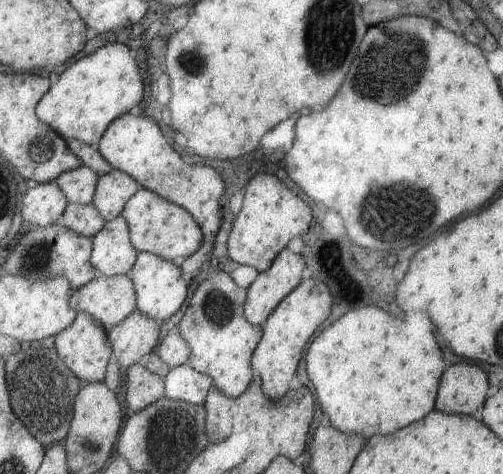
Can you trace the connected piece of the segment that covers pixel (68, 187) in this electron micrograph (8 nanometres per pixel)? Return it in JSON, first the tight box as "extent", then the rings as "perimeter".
{"extent":[54,165,98,205],"perimeter":[[[80,165],[61,172],[54,182],[64,193],[68,203],[85,205],[92,200],[97,180],[98,175],[93,170]]]}

